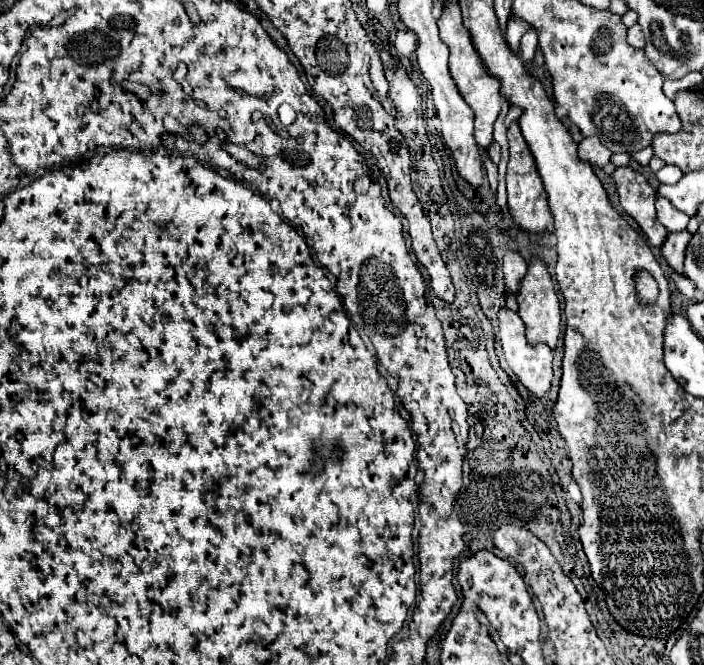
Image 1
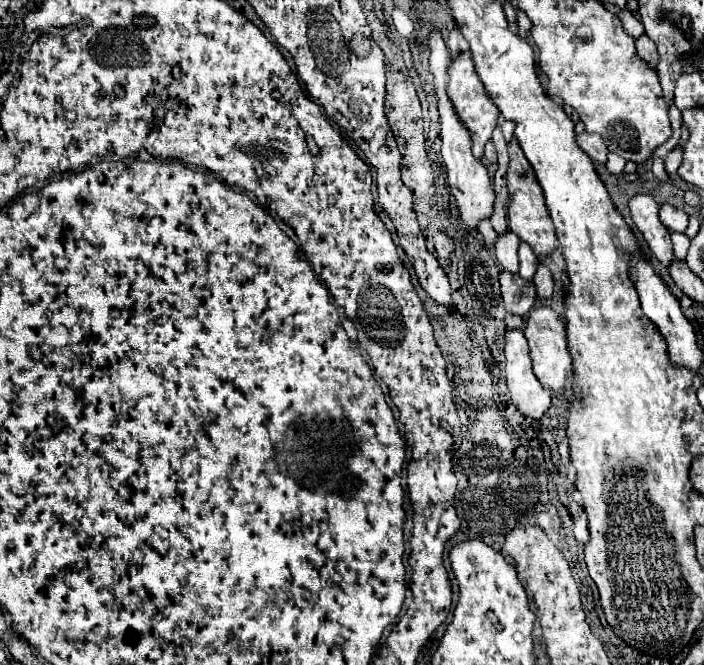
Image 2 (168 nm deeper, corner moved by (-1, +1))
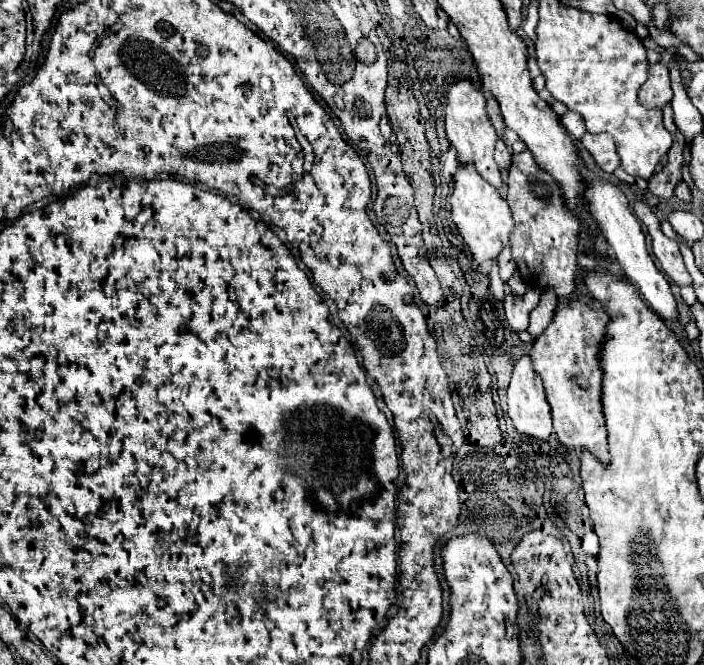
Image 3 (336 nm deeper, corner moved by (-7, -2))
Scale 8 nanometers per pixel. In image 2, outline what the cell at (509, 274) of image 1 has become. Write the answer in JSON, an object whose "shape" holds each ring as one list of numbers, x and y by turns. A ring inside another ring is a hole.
{"shape":[[505,270,501,272,499,282,501,282,501,296,509,312,525,316,535,306,537,292,533,280,525,280,519,274]]}

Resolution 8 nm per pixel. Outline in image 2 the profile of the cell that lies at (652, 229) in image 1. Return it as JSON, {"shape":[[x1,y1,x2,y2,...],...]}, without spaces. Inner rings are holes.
{"shape":[[637,194,629,200,629,210,635,226,649,244,649,250,661,260,663,266,669,266,673,260,673,246,669,230,659,222,659,204,651,194]]}

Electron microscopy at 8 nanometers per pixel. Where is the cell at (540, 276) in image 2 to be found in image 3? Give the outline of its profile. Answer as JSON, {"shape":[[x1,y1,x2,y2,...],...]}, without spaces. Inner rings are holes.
{"shape":[[553,289,541,291,541,301,539,301,537,309,531,313,531,321,529,321,529,329,527,329,531,333,531,337,539,337,545,331,545,327,553,319,555,307,557,307,557,297,555,297]]}

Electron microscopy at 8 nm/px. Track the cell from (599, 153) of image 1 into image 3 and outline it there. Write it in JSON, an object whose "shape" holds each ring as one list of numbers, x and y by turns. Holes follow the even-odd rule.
{"shape":[[585,133,581,143,605,173,613,173,619,167,615,141,613,141,613,137,609,133,599,133,599,135]]}

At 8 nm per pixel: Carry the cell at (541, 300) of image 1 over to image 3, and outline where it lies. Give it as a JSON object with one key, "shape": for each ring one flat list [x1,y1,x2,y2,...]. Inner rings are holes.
{"shape":[[565,305,555,313,545,333,535,339,529,351,533,369,543,381,547,401,553,411,553,431,557,433,559,443,579,453,591,453,605,467,609,465,609,449,601,405,603,369,597,357,601,353,607,323,609,315,605,311,591,309,591,315,585,317,585,311,579,305]]}

